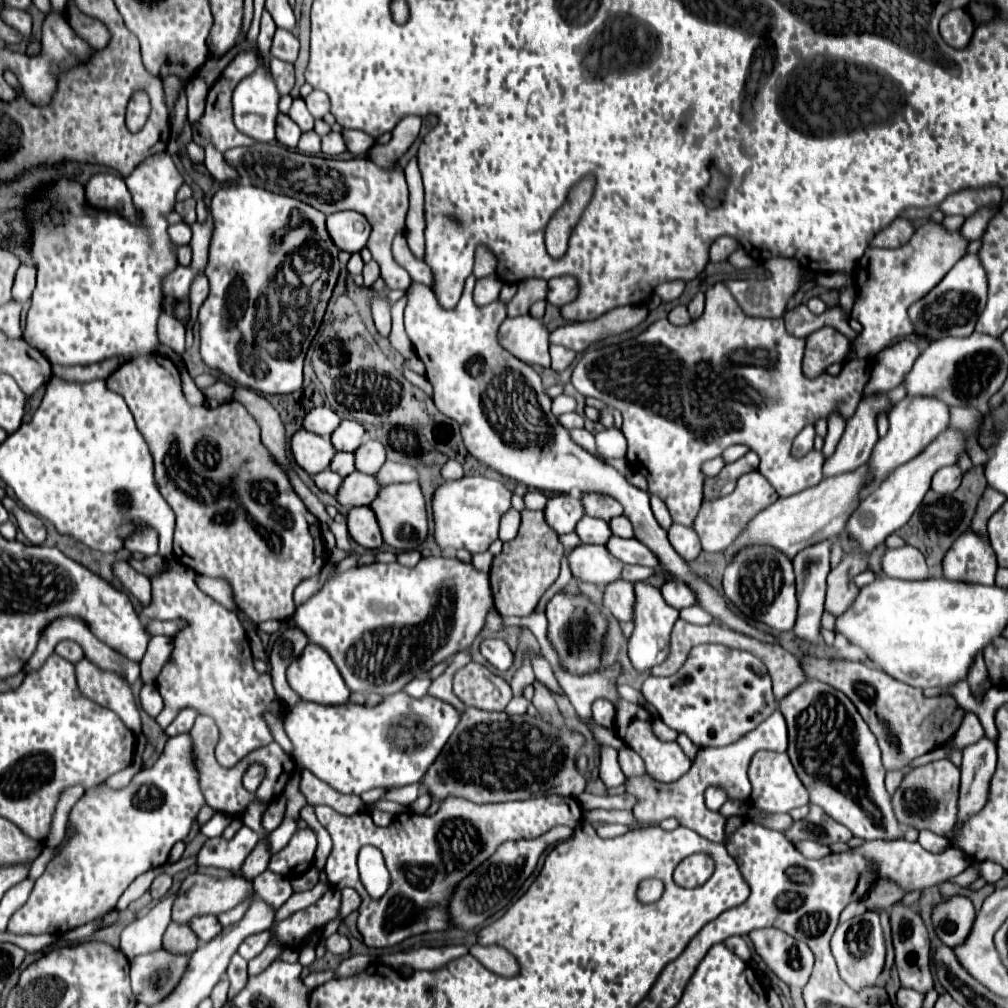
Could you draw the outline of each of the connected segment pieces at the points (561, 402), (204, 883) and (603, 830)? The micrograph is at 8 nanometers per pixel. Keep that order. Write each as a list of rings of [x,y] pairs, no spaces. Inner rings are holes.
[[[561,394],[561,396],[553,398],[553,412],[555,412],[555,416],[561,416],[565,412],[575,412],[575,404],[577,404],[575,398]]]
[[[195,872],[183,880],[177,894],[179,894],[179,898],[173,902],[173,920],[187,924],[191,920],[191,916],[203,916],[203,914],[215,914],[217,916],[221,912],[231,910],[235,904],[239,904],[239,900],[245,900],[247,896],[253,894],[253,884],[249,880],[235,878],[235,876],[213,878],[213,876]]]
[[[599,824],[595,830],[601,838],[615,838],[615,836],[621,836],[627,828],[621,824]]]

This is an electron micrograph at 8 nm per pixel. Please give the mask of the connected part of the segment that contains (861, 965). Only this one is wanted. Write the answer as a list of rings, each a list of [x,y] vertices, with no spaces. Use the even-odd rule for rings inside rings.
[[[865,912],[861,916],[855,916],[855,918],[839,924],[831,938],[831,952],[837,960],[839,976],[843,978],[843,982],[849,988],[859,992],[863,988],[875,986],[875,982],[885,966],[885,940],[883,940],[881,924],[879,924],[879,914]]]

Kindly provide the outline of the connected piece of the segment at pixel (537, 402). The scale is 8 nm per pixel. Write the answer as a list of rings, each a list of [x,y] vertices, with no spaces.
[[[469,276],[457,308],[445,310],[437,304],[437,298],[429,286],[411,282],[405,306],[405,332],[413,342],[417,356],[425,362],[425,374],[435,392],[433,402],[441,414],[459,424],[463,444],[469,454],[503,476],[537,490],[571,494],[575,498],[587,490],[611,494],[623,504],[623,516],[631,520],[635,540],[655,552],[661,568],[673,580],[685,582],[695,592],[697,604],[705,612],[709,612],[723,626],[749,638],[765,644],[781,644],[779,638],[751,626],[737,612],[733,612],[729,602],[673,550],[667,540],[667,532],[657,524],[651,512],[647,492],[629,484],[623,474],[571,440],[569,432],[551,412],[551,400],[541,386],[539,374],[529,364],[511,356],[497,342],[499,324],[507,318],[505,304],[495,300],[487,306],[475,306],[473,286],[475,276]]]

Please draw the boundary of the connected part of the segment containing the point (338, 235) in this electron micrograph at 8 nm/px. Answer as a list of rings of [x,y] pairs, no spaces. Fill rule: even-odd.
[[[335,212],[327,216],[327,232],[339,250],[353,254],[367,244],[371,226],[359,212]]]

